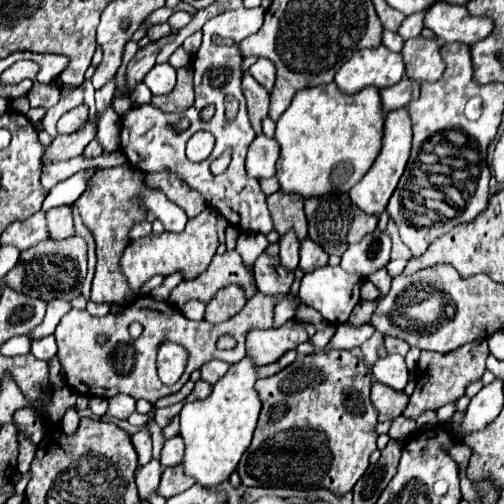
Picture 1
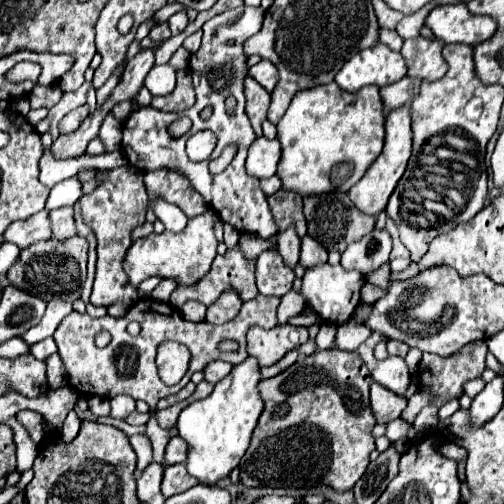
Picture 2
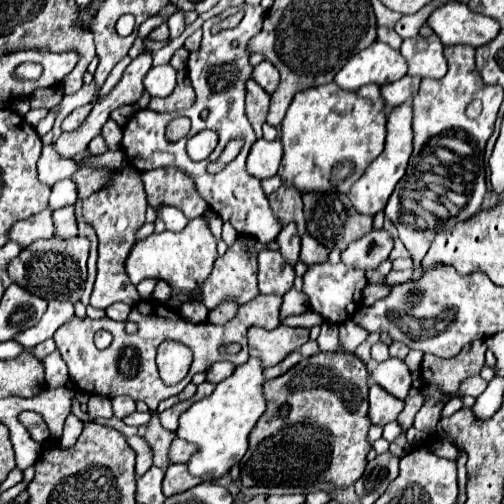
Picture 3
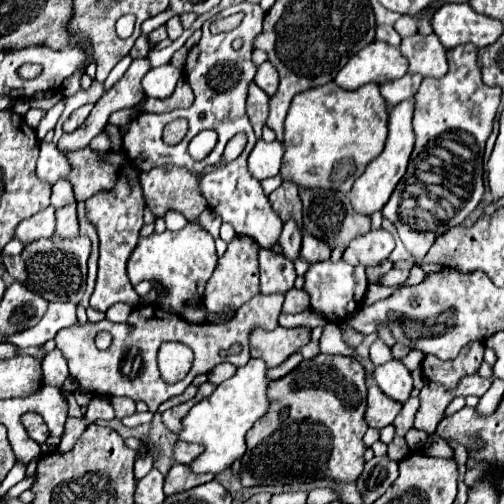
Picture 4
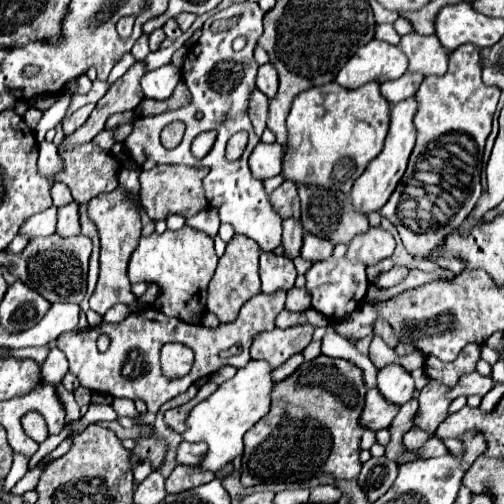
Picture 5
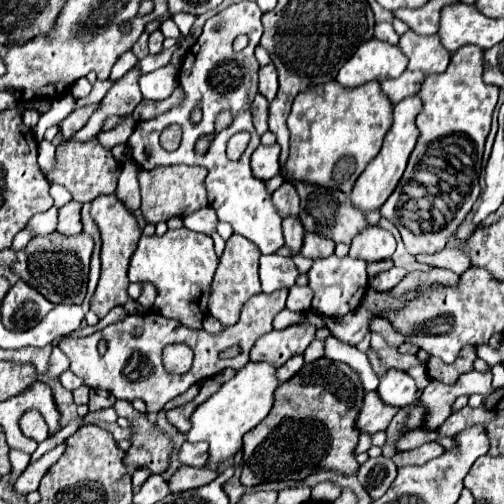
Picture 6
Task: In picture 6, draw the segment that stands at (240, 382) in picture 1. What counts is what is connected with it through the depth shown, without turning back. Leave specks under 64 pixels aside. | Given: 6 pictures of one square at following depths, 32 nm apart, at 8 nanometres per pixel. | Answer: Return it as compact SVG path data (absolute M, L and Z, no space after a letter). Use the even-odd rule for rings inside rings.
M248 362L236 376L222 384L222 388L212 394L204 404L192 414L192 430L186 434L188 442L208 442L210 444L210 462L208 468L218 468L218 462L234 456L242 448L242 436L258 426L274 404L274 392L280 386L276 378L276 366L268 362Z

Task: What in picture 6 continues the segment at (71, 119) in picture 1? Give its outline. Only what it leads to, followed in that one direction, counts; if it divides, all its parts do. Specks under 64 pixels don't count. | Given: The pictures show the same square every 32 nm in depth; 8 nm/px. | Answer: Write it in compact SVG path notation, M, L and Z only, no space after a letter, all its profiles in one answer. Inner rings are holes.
M90 104L90 106L84 106L84 108L76 108L70 116L66 116L62 122L60 122L60 132L64 136L64 140L70 140L86 122L88 118L92 116L92 112L98 108L100 104Z

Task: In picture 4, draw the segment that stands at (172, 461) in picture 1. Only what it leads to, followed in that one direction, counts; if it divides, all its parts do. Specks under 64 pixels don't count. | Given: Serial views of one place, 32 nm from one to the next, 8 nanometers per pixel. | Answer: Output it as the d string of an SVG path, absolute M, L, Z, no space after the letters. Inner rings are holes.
M178 442L176 446L174 446L174 460L176 462L180 462L180 464L190 464L192 460L196 460L204 450L202 450L204 446L200 446L200 444L188 444L188 442Z

